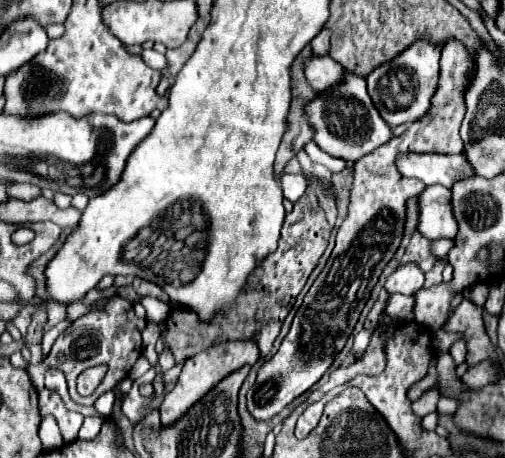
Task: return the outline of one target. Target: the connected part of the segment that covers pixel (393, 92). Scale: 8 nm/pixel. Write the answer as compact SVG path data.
M416 41L404 53L400 53L400 57L392 59L388 65L380 65L366 77L368 95L372 97L376 109L390 127L400 123L412 123L416 121L416 117L422 117L428 111L432 93L438 85L438 61L440 47L428 41Z

